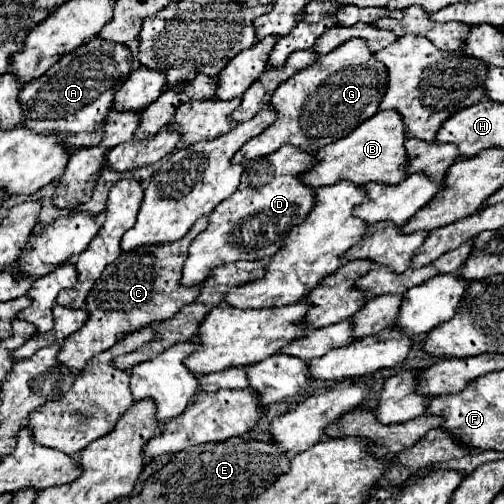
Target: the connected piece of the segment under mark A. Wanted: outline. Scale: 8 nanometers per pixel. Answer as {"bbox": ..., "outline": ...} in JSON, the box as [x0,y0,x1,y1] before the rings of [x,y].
{"bbox":[19,37,131,149],"outline":[[[97,37],[73,53],[67,53],[43,77],[29,81],[19,91],[19,105],[23,105],[21,125],[33,133],[59,133],[67,149],[99,145],[113,95],[131,73],[131,59],[131,51],[125,45]]]}

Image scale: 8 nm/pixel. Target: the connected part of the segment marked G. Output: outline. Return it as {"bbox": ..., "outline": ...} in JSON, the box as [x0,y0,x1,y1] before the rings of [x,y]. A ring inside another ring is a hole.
{"bbox":[233,39,387,163],"outline":[[[351,39],[331,53],[321,55],[315,65],[301,69],[289,81],[279,85],[269,101],[269,107],[277,113],[275,123],[271,123],[261,135],[247,141],[243,149],[233,155],[233,163],[265,157],[283,145],[315,153],[317,149],[349,135],[365,119],[373,117],[385,87],[387,71],[383,69],[383,63],[373,57],[363,39]]]}

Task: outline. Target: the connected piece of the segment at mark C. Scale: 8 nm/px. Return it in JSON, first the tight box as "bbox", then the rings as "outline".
{"bbox":[57,217,207,371],"outline":[[[201,217],[181,241],[169,245],[149,245],[133,253],[121,253],[111,265],[107,265],[87,295],[85,311],[89,313],[89,319],[77,333],[61,343],[57,361],[63,363],[69,371],[81,371],[93,355],[113,347],[127,333],[165,321],[173,317],[183,305],[195,301],[199,287],[183,287],[179,279],[187,257],[187,247],[205,227],[207,217]]]}

